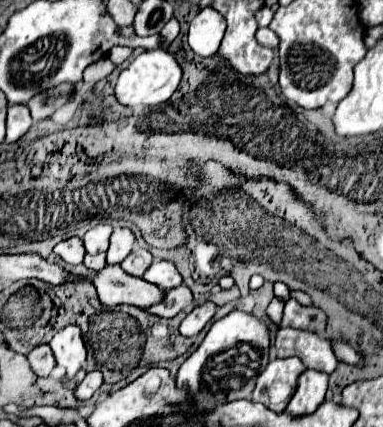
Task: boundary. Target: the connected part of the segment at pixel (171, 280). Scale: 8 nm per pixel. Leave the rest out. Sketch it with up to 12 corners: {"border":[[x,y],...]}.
{"border":[[154,261],[144,281],[160,289],[182,283],[180,273],[168,261]]}

